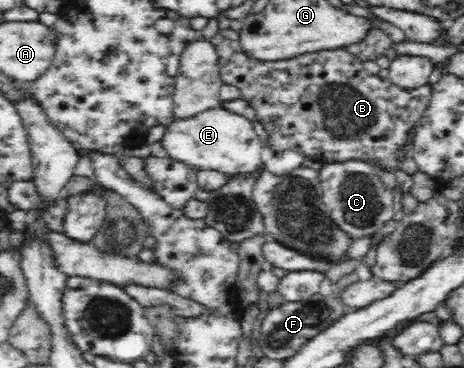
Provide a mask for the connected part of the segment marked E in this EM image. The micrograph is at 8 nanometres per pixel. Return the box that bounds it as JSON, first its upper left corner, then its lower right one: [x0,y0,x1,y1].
[161,106,263,180]

